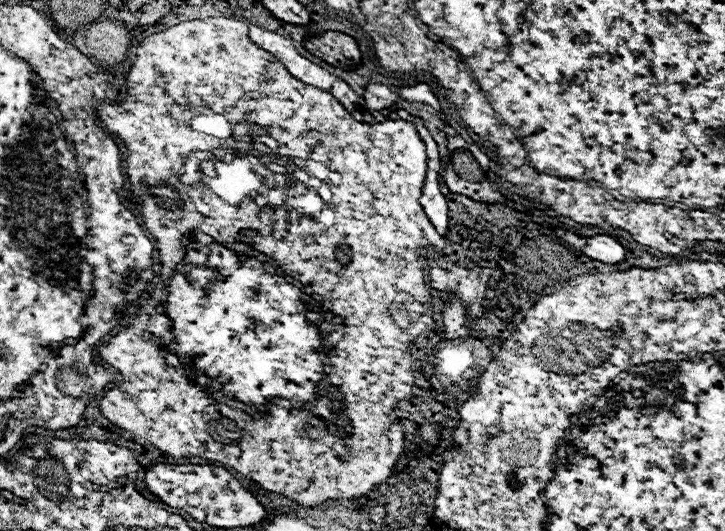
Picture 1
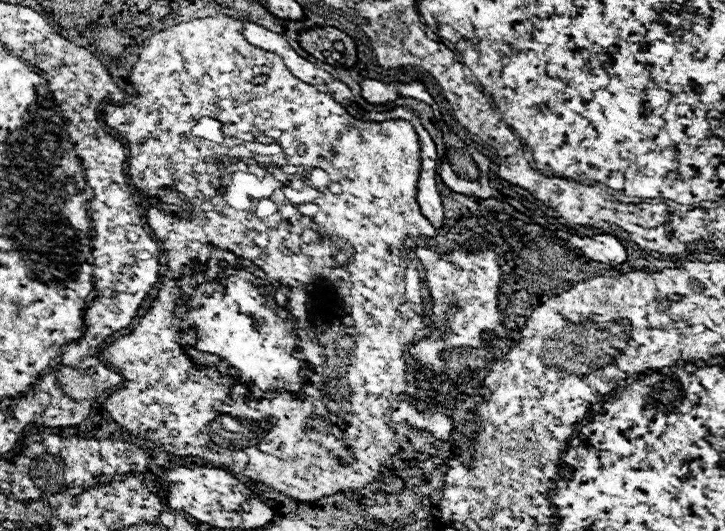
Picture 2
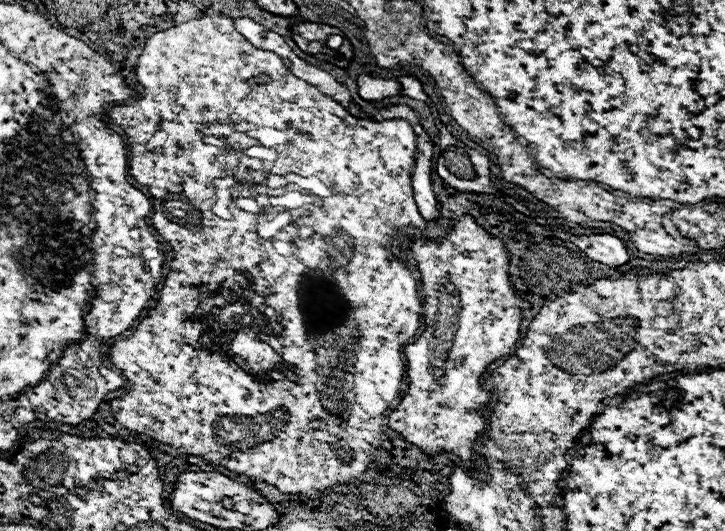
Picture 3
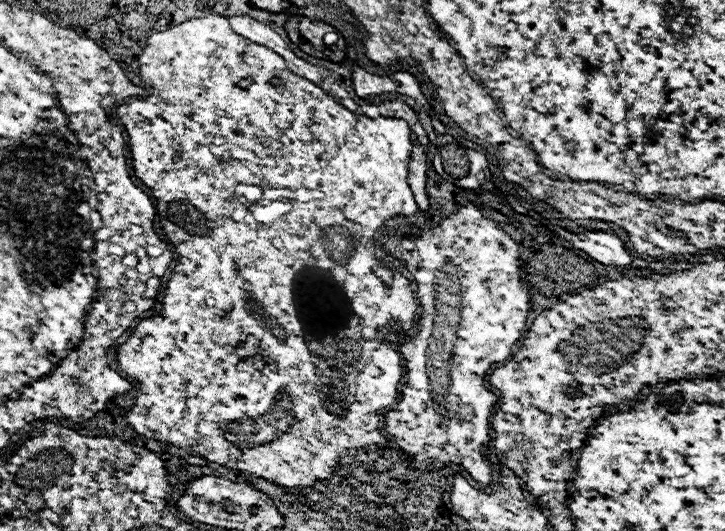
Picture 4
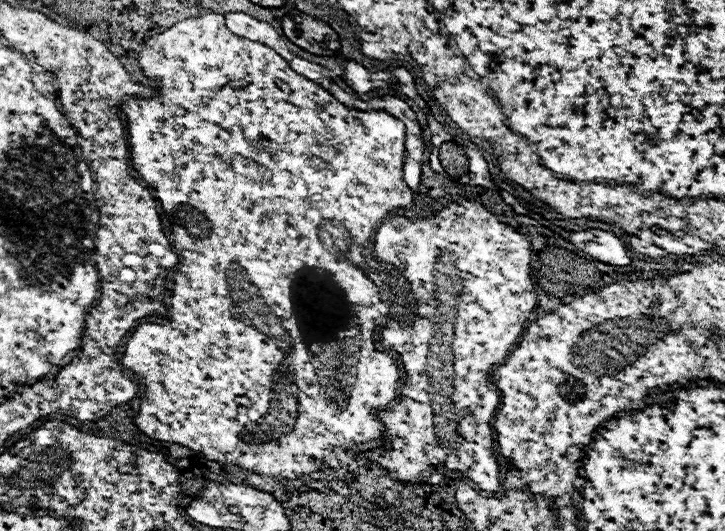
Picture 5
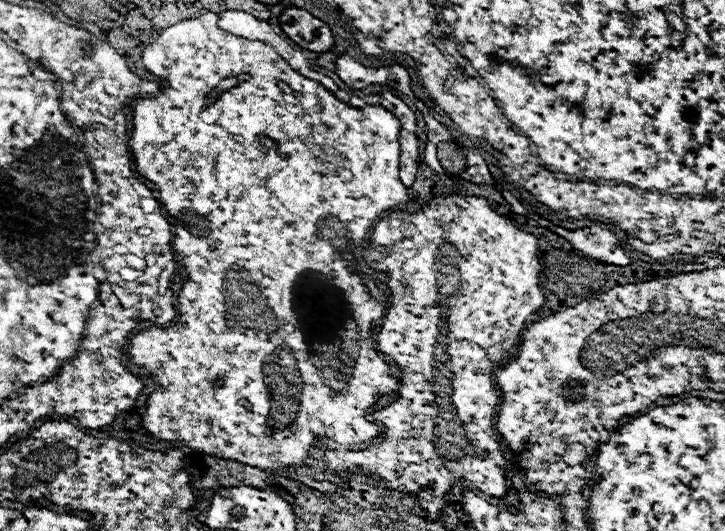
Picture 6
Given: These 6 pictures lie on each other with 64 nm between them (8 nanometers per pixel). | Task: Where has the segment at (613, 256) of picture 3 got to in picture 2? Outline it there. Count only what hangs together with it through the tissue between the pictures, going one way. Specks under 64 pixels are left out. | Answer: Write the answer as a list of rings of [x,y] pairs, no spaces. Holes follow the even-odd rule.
[[[558,232],[558,236],[562,240],[574,244],[576,248],[580,248],[584,252],[584,256],[588,256],[590,260],[596,260],[596,262],[618,266],[618,264],[626,262],[626,258],[628,258],[622,242],[610,234],[596,234],[590,238],[590,236],[576,236],[576,234],[568,234],[568,232]]]

